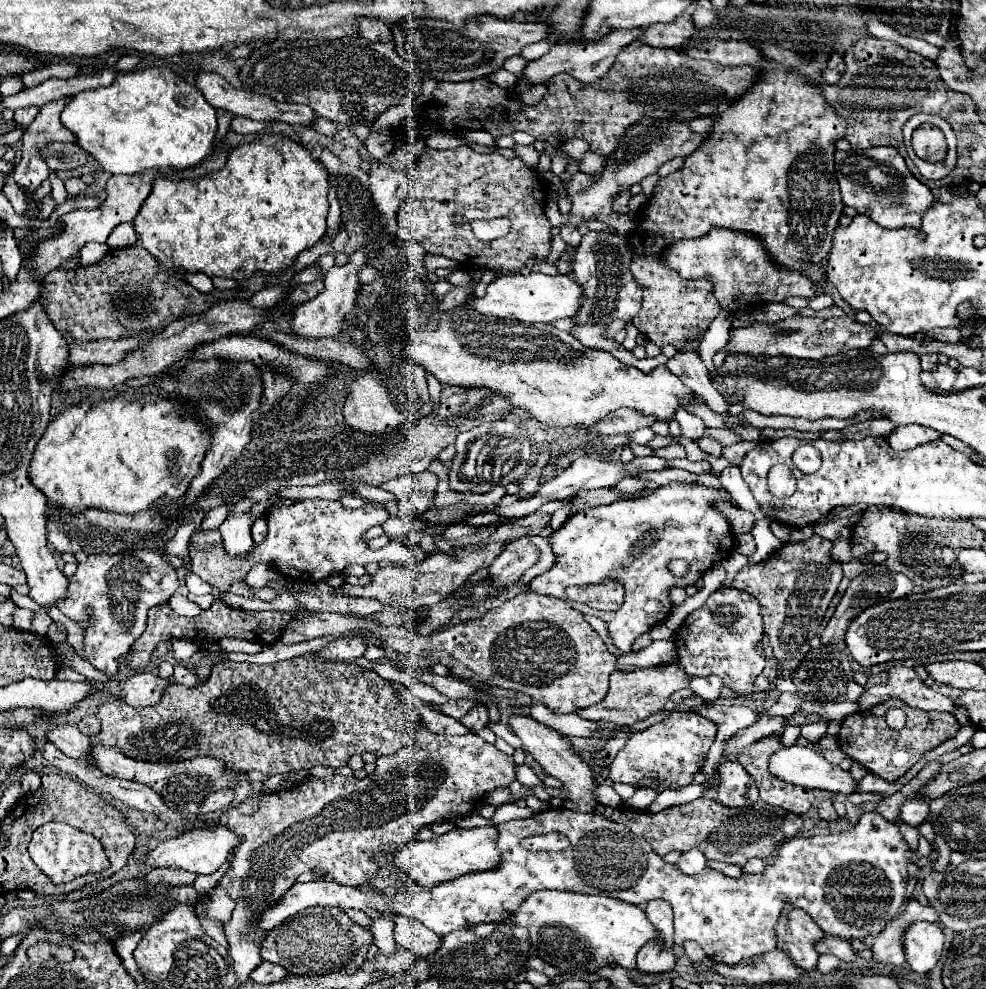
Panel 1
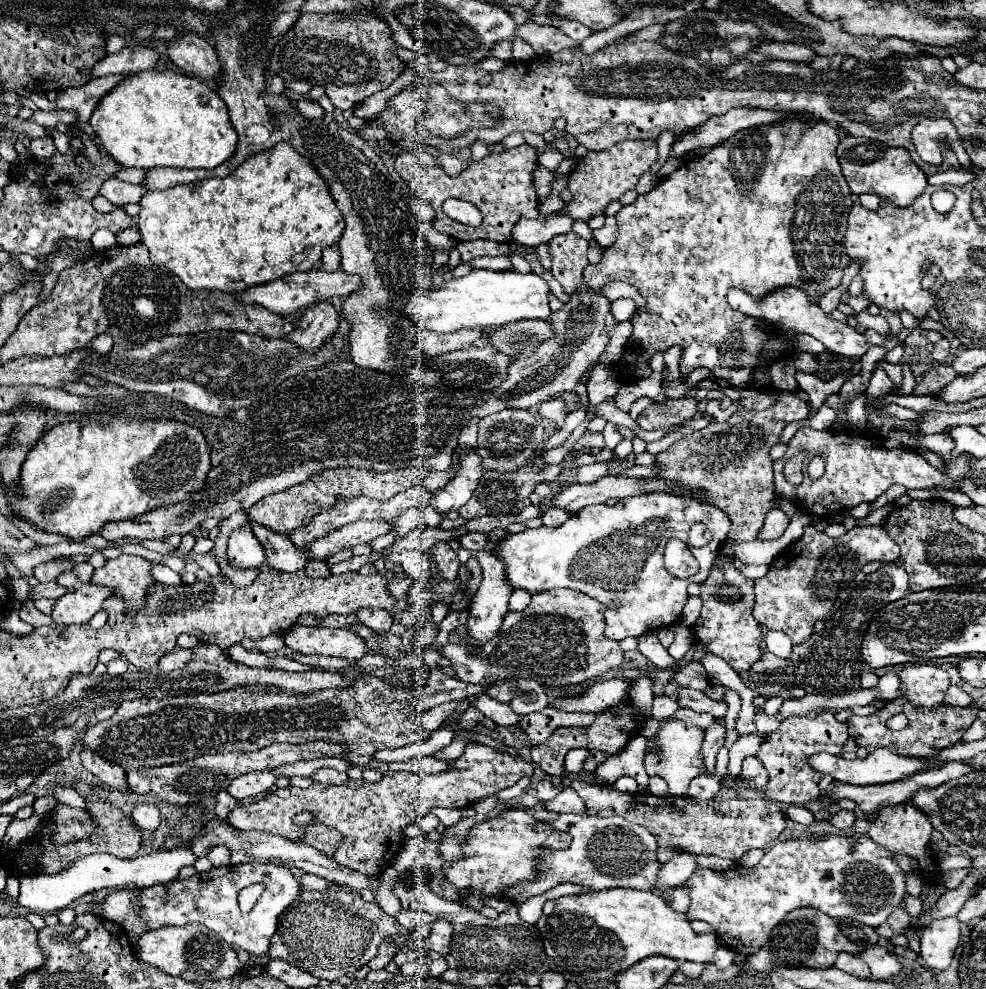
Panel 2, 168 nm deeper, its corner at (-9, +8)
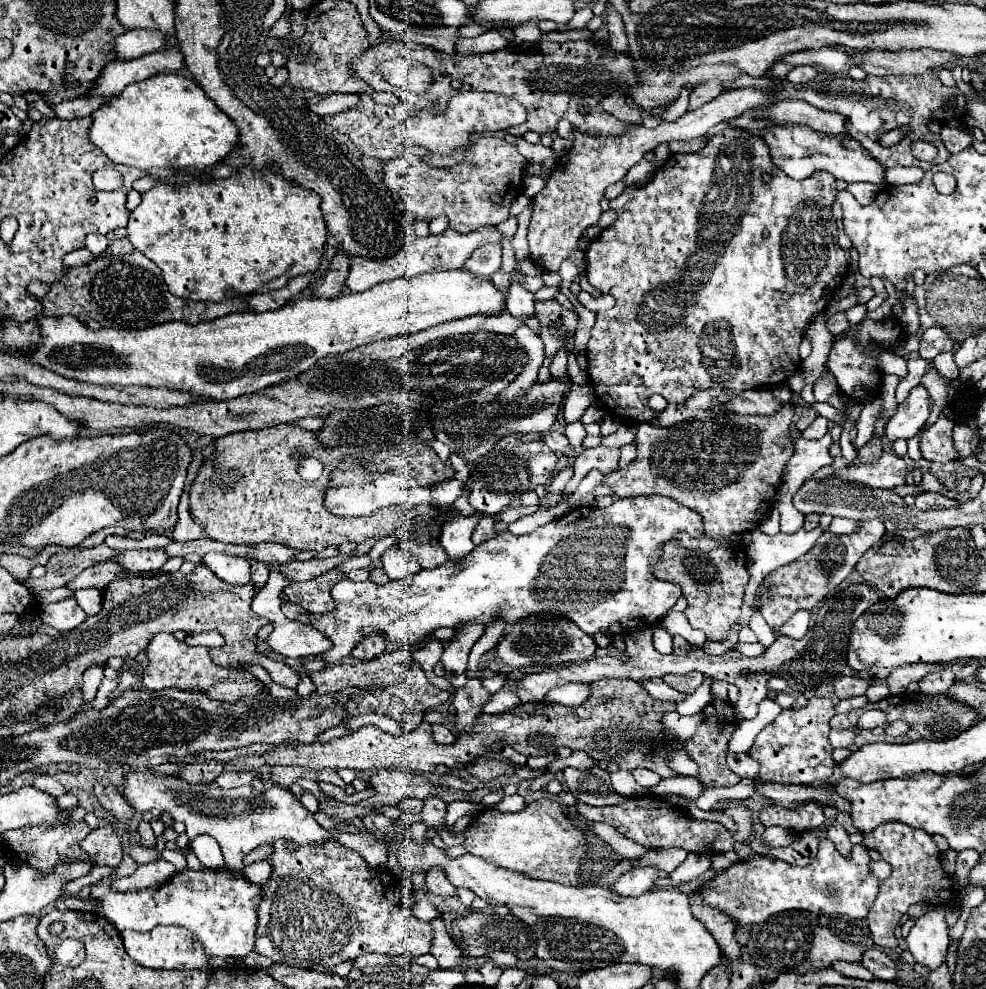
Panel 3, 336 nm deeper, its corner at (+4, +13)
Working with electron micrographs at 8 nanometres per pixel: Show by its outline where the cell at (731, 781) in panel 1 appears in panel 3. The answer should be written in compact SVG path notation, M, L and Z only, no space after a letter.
M728 753L728 767L738 777L748 777L748 779L758 777L758 763L748 753Z

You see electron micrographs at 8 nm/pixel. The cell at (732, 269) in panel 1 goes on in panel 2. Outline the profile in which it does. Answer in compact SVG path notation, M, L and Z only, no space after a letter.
M791 286L779 288L779 290L771 292L769 296L761 298L761 300L753 300L743 290L731 290L729 292L729 304L731 304L731 308L735 308L741 314L747 314L747 316L753 316L753 318L761 316L763 320L775 324L777 328L781 328L785 332L791 332L791 334L809 334L809 336L821 340L829 350L833 350L839 356L861 358L869 350L869 344L867 344L867 340L865 340L863 334L859 334L847 322L839 322L839 320L833 320L833 318L825 316L823 310L817 304L809 302L809 298L807 298L807 294L803 290L797 290L797 288L791 288Z

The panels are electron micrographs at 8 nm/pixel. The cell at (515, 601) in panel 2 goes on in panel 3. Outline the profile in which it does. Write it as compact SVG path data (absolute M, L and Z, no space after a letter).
M494 617L494 621L490 621L490 623L486 625L484 635L482 635L482 637L476 641L476 645L472 647L470 661L468 661L468 671L466 671L466 675L468 675L468 677L480 677L478 661L480 661L480 657L482 657L486 651L490 651L490 649L494 649L494 647L496 647L498 639L502 637L504 625L506 625L506 623L504 623L504 619L502 619L502 617Z

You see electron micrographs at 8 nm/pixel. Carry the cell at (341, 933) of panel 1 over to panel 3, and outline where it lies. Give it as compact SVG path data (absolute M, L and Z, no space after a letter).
M278 839L270 863L274 873L262 885L256 951L270 957L274 963L324 971L366 953L390 957L408 955L414 959L430 951L430 923L418 921L412 909L406 909L406 905L396 899L396 889L392 881L388 881L390 871L370 867L358 853L342 845L296 845L288 839Z

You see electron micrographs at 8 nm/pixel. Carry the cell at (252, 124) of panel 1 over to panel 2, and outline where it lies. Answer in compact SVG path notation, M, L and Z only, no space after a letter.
M305 98L305 100L299 100L295 106L307 118L323 118L325 116L325 110L317 102L313 102L313 100L307 100Z

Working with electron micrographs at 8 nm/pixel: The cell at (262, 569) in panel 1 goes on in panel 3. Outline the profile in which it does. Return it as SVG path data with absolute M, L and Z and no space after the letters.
M208 553L204 563L226 583L242 585L250 581L250 563L242 557L232 557L226 553Z

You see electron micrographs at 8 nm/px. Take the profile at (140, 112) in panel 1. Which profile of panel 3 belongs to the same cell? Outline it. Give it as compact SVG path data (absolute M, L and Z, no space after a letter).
M160 73L138 83L130 83L110 103L98 107L92 115L90 141L102 149L110 161L130 165L136 169L168 167L168 169L206 169L226 157L226 153L238 141L238 127L216 103L192 81L176 73Z

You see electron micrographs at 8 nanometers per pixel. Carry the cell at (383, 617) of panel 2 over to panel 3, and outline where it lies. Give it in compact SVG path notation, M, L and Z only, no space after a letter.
M368 633L364 639L358 641L358 645L354 647L352 655L356 659L376 659L378 655L382 655L386 649L384 639L380 633Z

